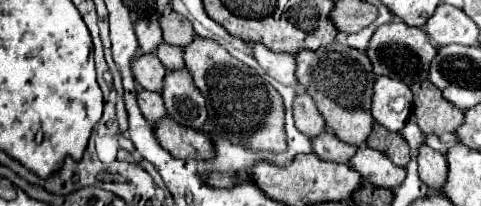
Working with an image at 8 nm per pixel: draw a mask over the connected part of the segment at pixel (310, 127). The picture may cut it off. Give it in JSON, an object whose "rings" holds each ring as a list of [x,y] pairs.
{"rings":[[[300,91],[294,99],[294,123],[296,123],[296,129],[310,139],[324,133],[324,127],[326,127],[312,97],[308,97],[308,93],[304,91]]]}

